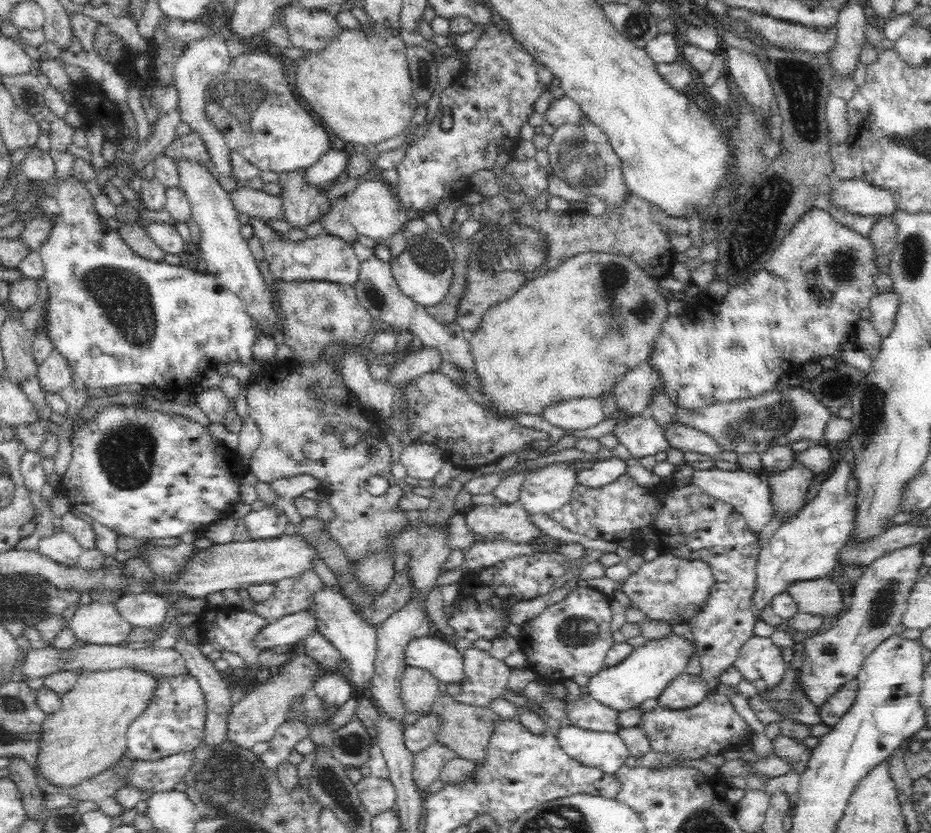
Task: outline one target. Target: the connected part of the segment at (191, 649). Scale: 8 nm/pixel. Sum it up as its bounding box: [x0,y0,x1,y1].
[174,636,233,747]

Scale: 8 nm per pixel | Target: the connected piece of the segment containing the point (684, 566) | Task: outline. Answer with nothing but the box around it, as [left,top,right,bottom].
[622,554,715,624]

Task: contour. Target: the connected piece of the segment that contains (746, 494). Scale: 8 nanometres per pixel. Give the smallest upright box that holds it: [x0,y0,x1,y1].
[693,466,776,532]

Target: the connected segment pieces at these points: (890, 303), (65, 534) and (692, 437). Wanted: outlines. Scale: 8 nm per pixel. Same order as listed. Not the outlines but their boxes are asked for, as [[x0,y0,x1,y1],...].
[[867,292,898,338],[38,523,82,565],[661,423,720,456]]

